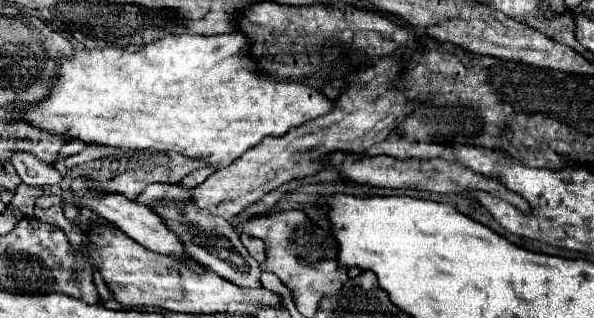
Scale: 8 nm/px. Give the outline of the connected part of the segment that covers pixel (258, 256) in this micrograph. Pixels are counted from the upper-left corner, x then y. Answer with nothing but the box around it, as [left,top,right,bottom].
[241,234,267,262]

